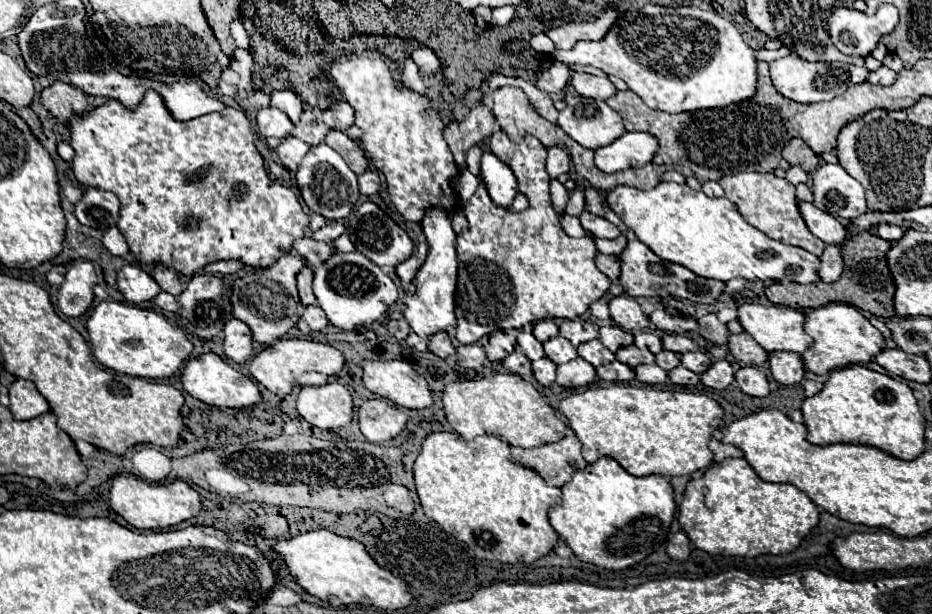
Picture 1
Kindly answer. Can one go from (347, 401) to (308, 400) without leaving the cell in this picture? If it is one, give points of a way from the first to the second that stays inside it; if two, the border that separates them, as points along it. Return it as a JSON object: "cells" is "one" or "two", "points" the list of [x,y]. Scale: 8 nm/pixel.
{"cells":"one","points":[[329,414]]}

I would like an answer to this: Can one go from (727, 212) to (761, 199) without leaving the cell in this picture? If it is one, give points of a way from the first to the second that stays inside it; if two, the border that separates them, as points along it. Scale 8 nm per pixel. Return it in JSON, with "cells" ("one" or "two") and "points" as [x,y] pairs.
{"cells":"two","points":[[724,197],[731,200],[737,206],[739,214],[751,226],[755,226],[755,228],[764,232],[773,240],[780,240],[785,244],[791,245]]}

